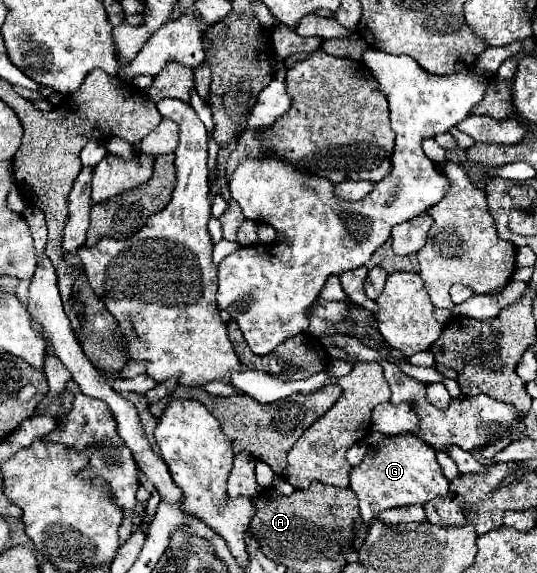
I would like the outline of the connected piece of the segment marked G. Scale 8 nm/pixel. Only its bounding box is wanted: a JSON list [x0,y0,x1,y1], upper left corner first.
[349,433,449,523]

